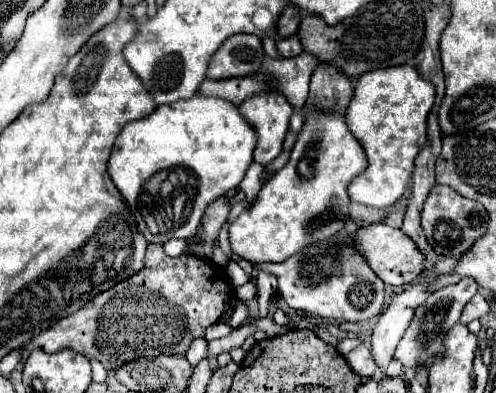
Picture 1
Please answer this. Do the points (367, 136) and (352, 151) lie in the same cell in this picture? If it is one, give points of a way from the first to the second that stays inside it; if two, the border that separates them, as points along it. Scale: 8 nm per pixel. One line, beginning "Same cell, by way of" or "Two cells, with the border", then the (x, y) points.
Two cells, with the border (345, 115), (348, 130), (362, 145), (368, 159), (366, 169), (348, 184), (347, 191), (352, 205)

